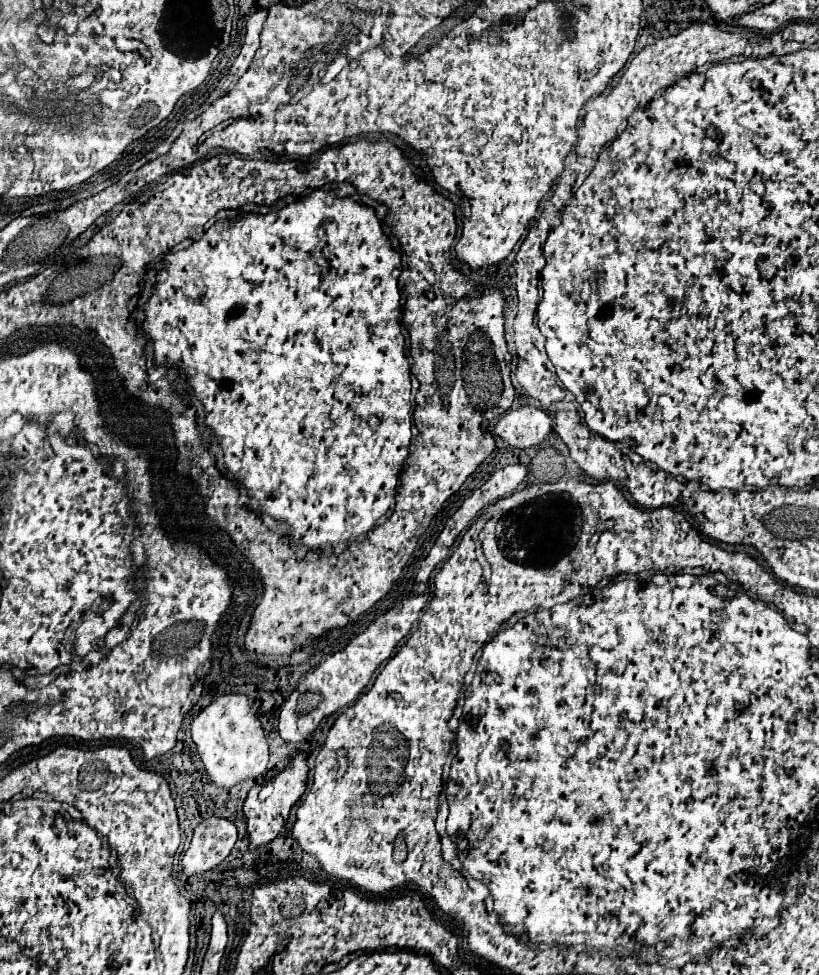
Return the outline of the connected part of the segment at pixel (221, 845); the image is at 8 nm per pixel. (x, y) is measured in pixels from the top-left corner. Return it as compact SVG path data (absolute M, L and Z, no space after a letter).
M214 816L202 821L182 857L184 875L202 875L218 867L230 855L237 839L237 827L227 819Z

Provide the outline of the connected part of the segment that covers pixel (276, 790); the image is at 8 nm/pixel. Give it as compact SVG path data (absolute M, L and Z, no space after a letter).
M296 755L292 765L286 767L280 775L276 775L268 785L260 787L252 787L246 801L244 801L244 815L248 821L248 847L254 849L262 849L266 845L270 845L278 833L282 831L292 805L300 799L300 795L304 793L304 785L306 785L306 775L308 775L308 765L304 761L304 755Z

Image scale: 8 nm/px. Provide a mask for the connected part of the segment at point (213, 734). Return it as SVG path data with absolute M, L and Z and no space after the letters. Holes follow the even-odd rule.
M244 695L218 697L194 717L190 733L208 777L218 787L234 787L240 781L254 779L266 770L269 759L268 743L262 733L262 725L258 721L256 711ZM226 749L234 749L230 751L230 765Z

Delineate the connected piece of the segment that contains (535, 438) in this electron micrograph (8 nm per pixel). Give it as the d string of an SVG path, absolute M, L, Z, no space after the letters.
M522 405L506 411L498 419L494 433L502 437L508 445L526 449L540 445L552 433L552 419L546 411L538 407Z

